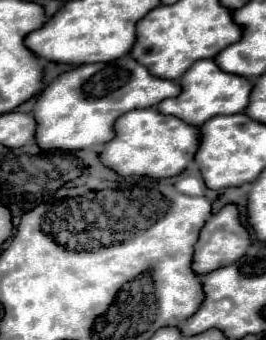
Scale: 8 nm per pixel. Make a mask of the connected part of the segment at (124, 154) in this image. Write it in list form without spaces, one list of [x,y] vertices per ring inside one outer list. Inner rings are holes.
[[[142,108],[124,114],[116,122],[116,136],[110,140],[100,158],[102,162],[116,170],[120,176],[150,176],[150,178],[170,178],[178,176],[196,156],[200,148],[200,128],[182,122],[180,118],[160,114],[156,108]]]

